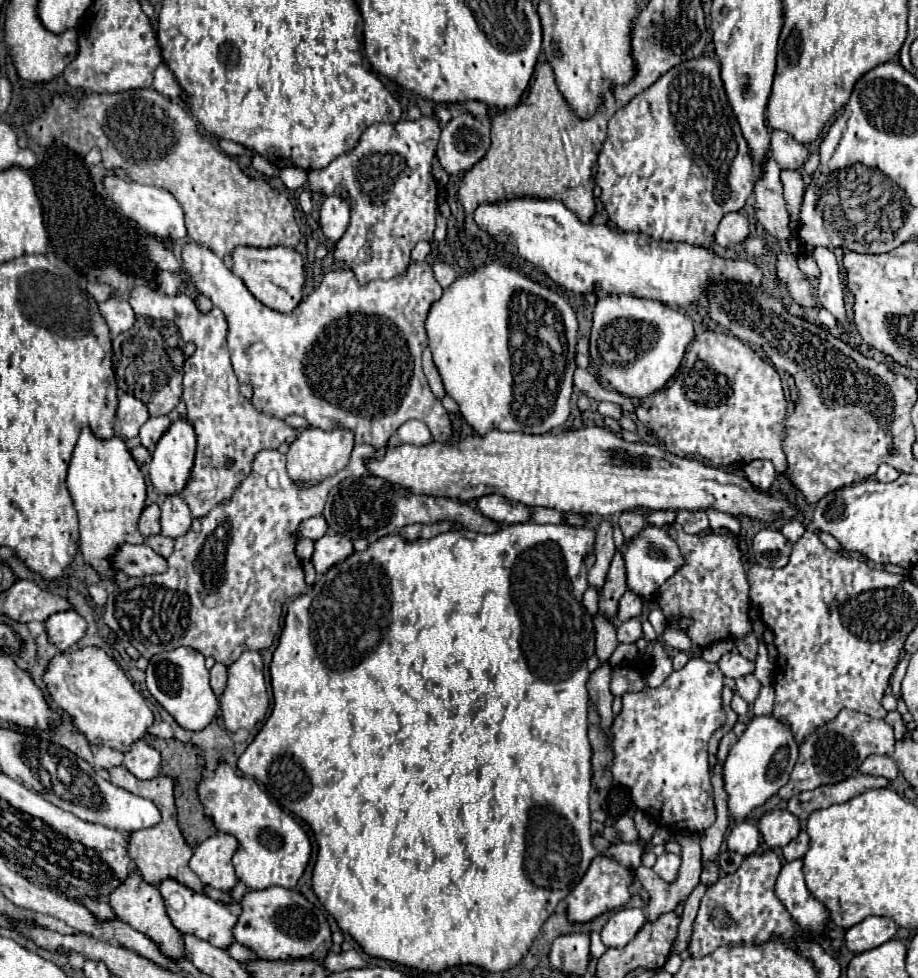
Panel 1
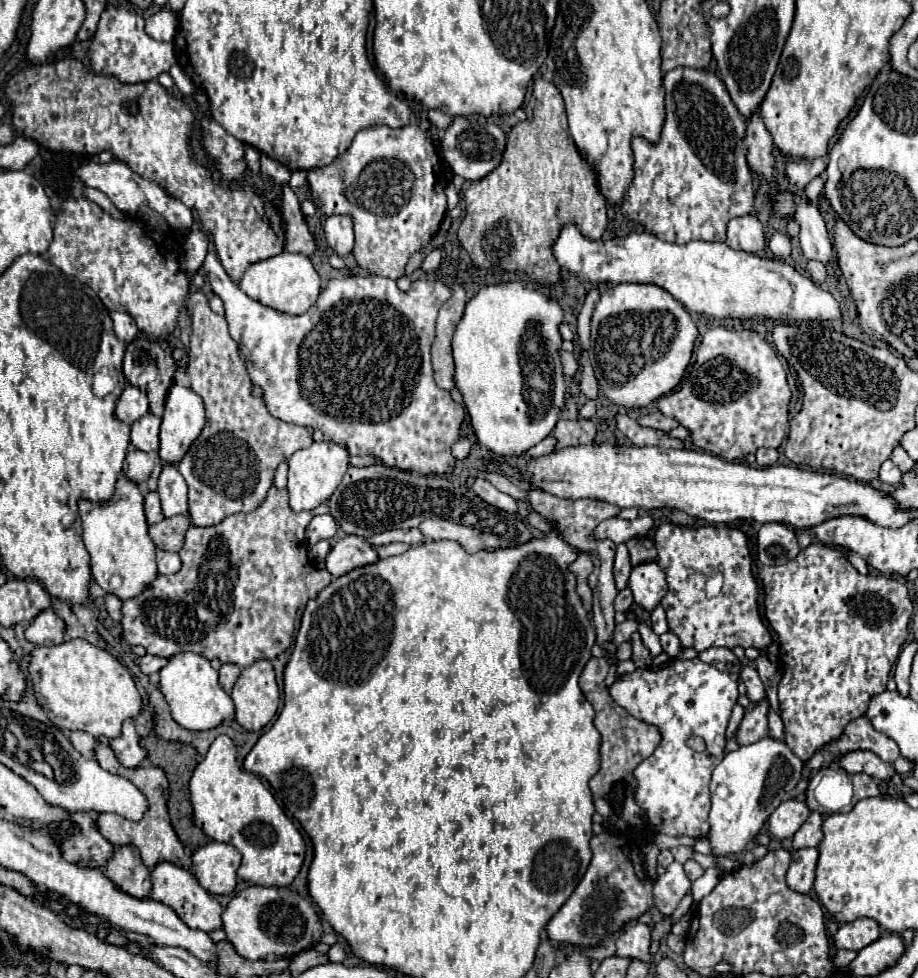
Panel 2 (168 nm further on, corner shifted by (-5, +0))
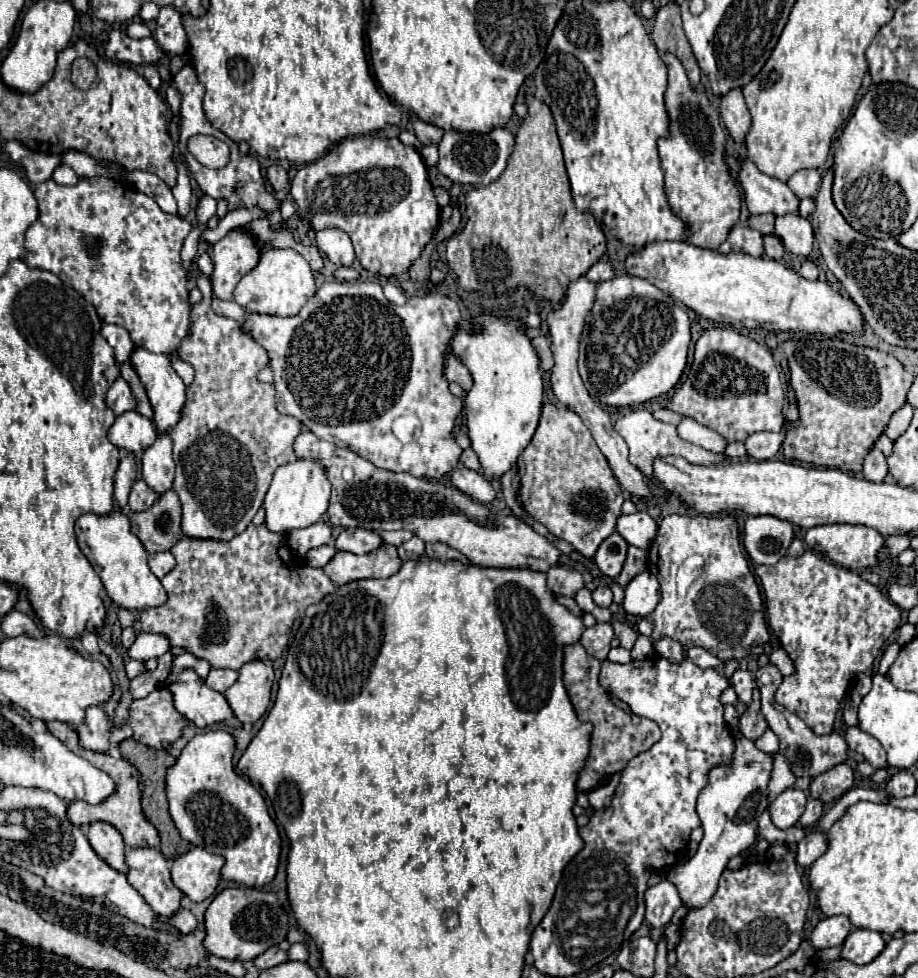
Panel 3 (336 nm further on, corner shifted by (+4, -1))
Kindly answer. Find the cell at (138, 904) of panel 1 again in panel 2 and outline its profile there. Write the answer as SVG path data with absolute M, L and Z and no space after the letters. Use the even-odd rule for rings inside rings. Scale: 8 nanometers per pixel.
M135 846L115 848L115 856L107 860L105 874L127 894L135 898L147 898L151 894L149 868L141 862Z

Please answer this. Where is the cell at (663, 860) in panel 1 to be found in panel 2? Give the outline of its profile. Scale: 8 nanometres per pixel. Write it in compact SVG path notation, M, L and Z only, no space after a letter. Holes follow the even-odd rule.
M673 862L667 872L653 884L653 904L663 916L671 916L689 890L691 882L683 872L683 864Z

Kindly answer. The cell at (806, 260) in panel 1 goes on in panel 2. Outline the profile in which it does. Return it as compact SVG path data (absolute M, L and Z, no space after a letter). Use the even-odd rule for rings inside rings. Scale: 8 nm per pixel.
M809 260L809 264L807 264L807 274L817 282L817 284L821 284L823 280L825 280L825 276L827 276L827 272L825 272L825 264L823 262L817 262L817 260Z

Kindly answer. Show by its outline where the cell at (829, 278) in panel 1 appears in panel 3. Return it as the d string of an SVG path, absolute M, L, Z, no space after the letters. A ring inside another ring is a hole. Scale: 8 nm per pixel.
M744 161L740 171L740 185L744 191L746 207L752 215L796 215L800 217L800 199L780 179L764 175L754 163Z

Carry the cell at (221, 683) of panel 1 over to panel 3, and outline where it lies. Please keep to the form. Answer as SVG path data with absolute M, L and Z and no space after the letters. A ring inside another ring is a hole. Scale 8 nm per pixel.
M210 669L208 677L206 677L206 685L214 691L224 693L230 685L234 685L238 679L238 671L232 669Z

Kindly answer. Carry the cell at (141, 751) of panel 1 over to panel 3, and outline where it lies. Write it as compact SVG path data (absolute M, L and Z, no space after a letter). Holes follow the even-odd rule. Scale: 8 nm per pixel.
M94 707L86 711L86 725L76 727L80 745L94 753L108 753L110 751L110 735L112 723L108 721L102 707Z

